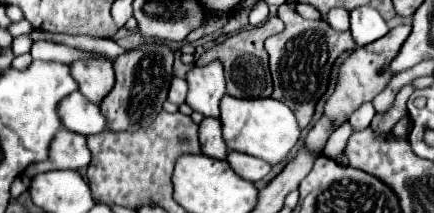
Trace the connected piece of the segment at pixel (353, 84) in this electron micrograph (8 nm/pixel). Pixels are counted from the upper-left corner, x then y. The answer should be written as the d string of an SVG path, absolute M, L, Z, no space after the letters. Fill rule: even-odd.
M401 24L395 26L393 30L389 30L383 38L363 46L363 48L355 48L347 60L339 66L339 76L337 76L337 86L335 92L329 96L329 100L325 102L323 108L323 116L327 116L335 128L339 128L343 122L349 120L349 116L363 104L363 102L371 102L391 80L391 72L385 72L391 64L391 60L399 54L403 42L407 40L407 36L411 34L411 26Z

